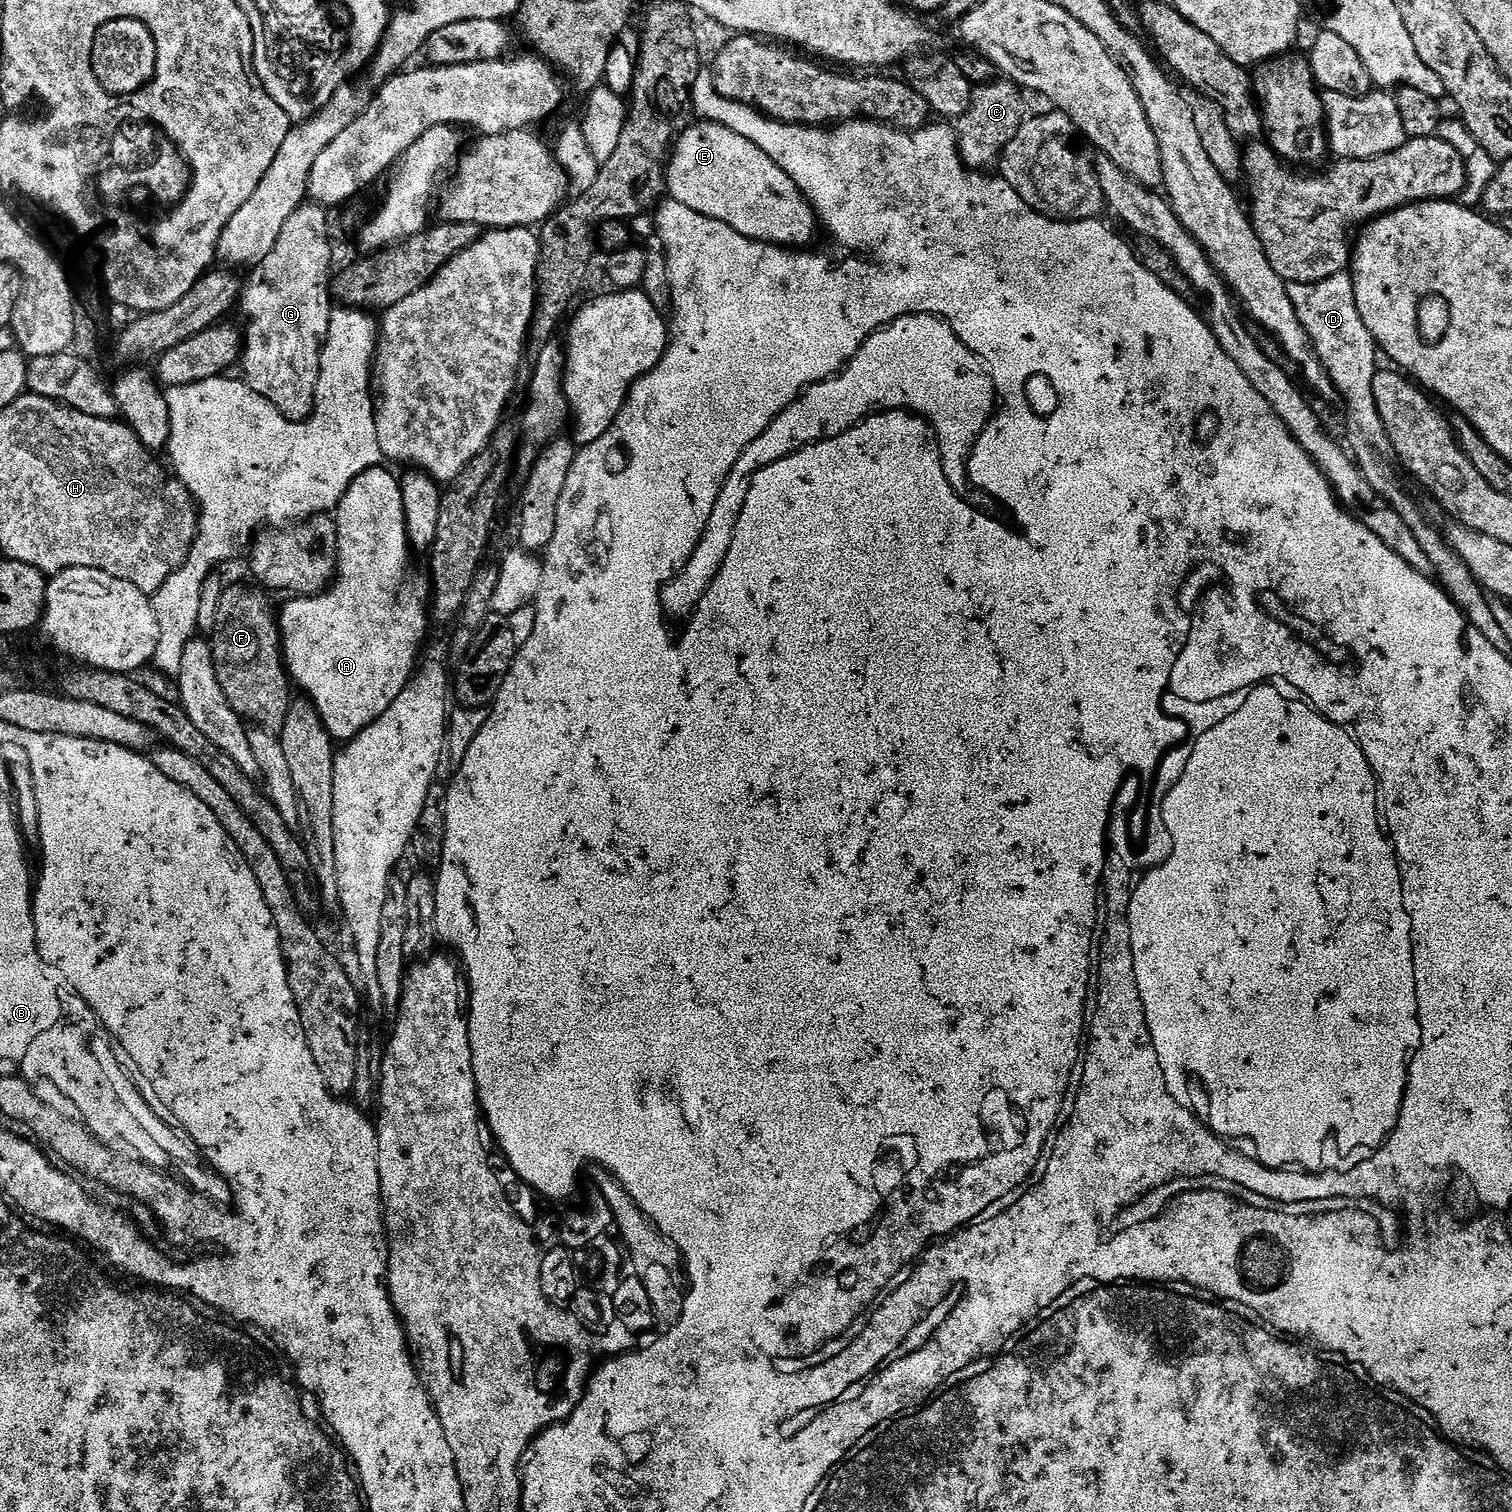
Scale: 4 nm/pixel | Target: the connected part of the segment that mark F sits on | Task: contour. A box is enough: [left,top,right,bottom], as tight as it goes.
[212,586,290,733]

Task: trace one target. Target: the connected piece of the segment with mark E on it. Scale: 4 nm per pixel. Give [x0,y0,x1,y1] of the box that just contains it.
[666,122,818,250]

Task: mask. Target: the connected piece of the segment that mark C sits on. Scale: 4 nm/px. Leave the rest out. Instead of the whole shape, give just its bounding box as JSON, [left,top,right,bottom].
[958,78,1025,170]

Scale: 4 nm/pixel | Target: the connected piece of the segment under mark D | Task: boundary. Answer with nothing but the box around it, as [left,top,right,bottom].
[1288,272,1506,649]

